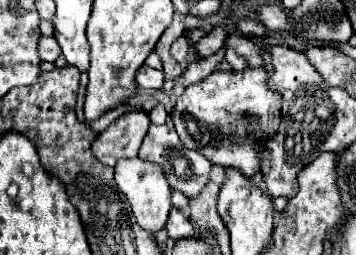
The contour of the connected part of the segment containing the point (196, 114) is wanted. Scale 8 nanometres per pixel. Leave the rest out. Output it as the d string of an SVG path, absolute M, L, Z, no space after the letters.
M247 68L247 72L215 70L205 80L185 88L173 112L179 138L191 150L203 152L211 164L239 168L243 176L259 174L259 148L279 130L283 96L267 86L267 68Z

